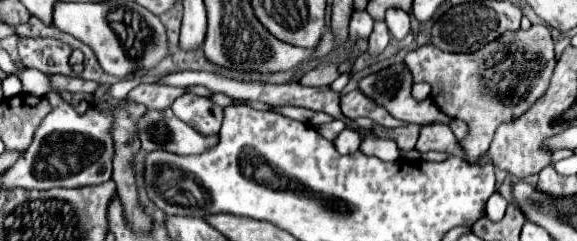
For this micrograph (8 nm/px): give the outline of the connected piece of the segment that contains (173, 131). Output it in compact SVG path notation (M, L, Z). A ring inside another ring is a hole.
M171 108L161 112L149 110L139 120L139 138L145 152L165 150L179 156L199 154L219 144L219 134L203 136L201 132L195 132L195 128L183 124L183 120L179 120Z

